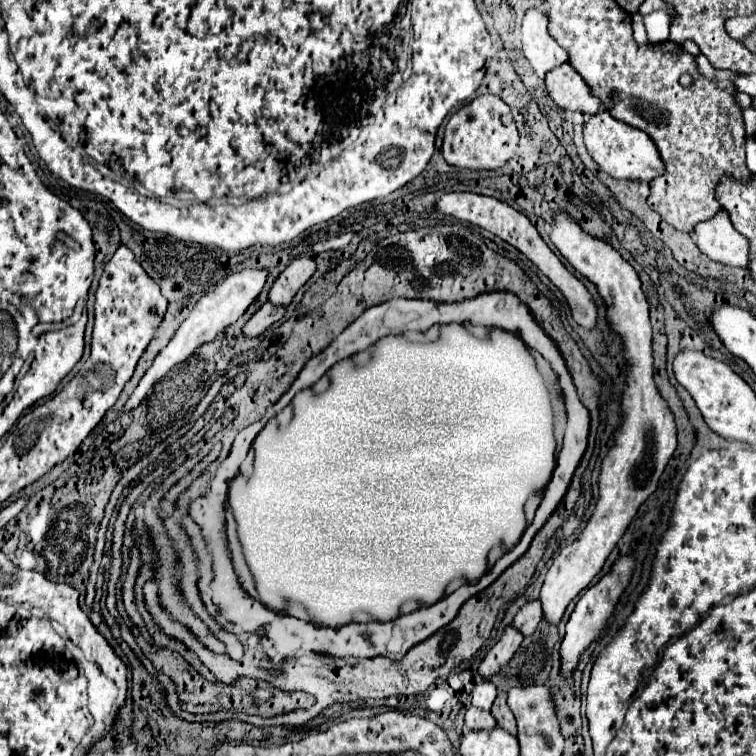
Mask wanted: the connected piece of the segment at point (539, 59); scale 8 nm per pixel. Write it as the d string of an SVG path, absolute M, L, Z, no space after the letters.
M530 9L524 15L522 45L524 57L540 79L544 79L544 75L554 67L568 61L568 53L548 35L548 17L536 9Z

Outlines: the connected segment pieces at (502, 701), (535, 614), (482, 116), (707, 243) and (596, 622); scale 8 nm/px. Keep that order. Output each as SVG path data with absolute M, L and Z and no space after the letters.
M498 691L496 701L494 701L494 705L492 705L492 715L494 715L496 723L498 723L502 729L506 729L508 733L516 735L516 719L514 719L510 707L506 705L506 693L504 693L504 691Z
M528 601L520 611L518 615L514 617L514 627L522 631L522 635L532 635L534 629L538 627L542 619L542 607L540 607L540 601Z
M482 95L450 117L450 121L446 123L442 155L448 165L460 169L496 171L516 155L518 139L520 137L510 107L496 95Z
M720 211L714 219L700 223L694 229L694 241L698 249L716 263L742 269L750 265L748 241L732 227L726 211Z
M622 557L618 559L618 563L612 567L612 571L608 575L604 575L594 587L590 587L578 601L568 625L566 625L566 637L562 641L562 647L560 647L560 655L562 655L562 675L572 675L576 665L578 665L578 659L580 659L580 653L598 637L598 633L602 631L606 619L612 615L614 611L614 605L618 603L620 599L620 593L626 589L626 585L630 583L630 575L632 575L632 569L634 569L634 559L632 557Z

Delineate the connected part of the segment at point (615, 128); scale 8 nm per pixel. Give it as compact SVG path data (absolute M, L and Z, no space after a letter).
M598 111L584 125L584 143L590 157L598 163L598 167L616 179L630 181L652 181L664 173L662 157L654 145L654 141L640 129L634 129L622 121L616 121L608 111Z

